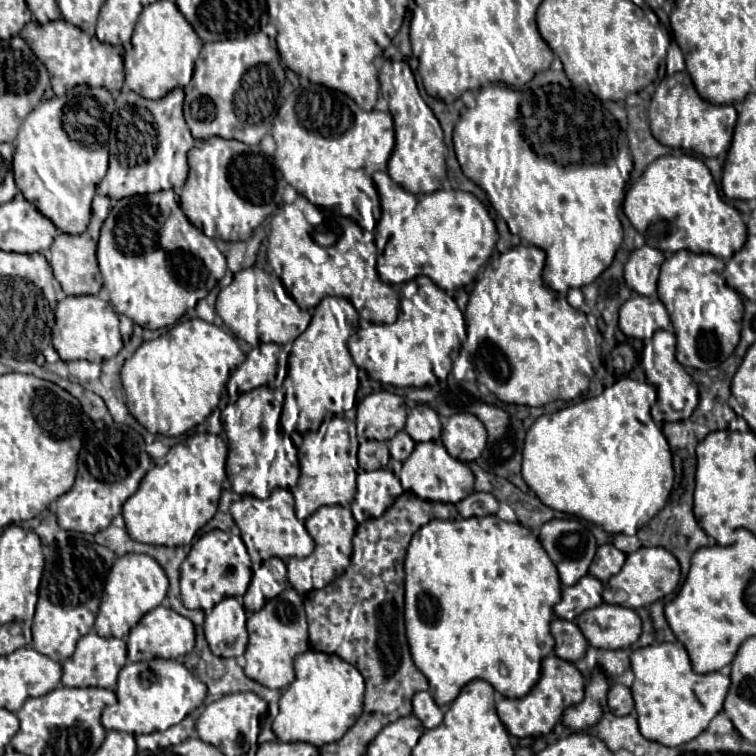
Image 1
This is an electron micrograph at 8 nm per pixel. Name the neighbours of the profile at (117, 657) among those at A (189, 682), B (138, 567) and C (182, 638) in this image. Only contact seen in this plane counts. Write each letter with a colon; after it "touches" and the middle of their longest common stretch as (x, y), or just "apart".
A: touches (118, 674)
B: touches (108, 636)
C: touches (126, 651)

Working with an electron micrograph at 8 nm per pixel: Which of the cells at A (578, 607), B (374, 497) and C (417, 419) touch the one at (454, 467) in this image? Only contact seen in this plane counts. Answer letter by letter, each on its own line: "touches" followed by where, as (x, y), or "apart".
A: apart
B: touches (401, 483)
C: touches (423, 441)

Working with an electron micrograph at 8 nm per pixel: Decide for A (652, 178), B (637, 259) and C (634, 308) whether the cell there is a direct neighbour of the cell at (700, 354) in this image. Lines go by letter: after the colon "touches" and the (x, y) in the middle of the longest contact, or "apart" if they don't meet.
A: touches (698, 252)
B: touches (659, 273)
C: touches (666, 309)

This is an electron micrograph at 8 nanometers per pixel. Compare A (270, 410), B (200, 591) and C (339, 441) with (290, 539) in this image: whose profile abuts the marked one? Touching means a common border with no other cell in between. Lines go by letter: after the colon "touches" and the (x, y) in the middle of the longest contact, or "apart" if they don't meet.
A: touches (266, 496)
B: touches (245, 548)
C: touches (294, 508)

